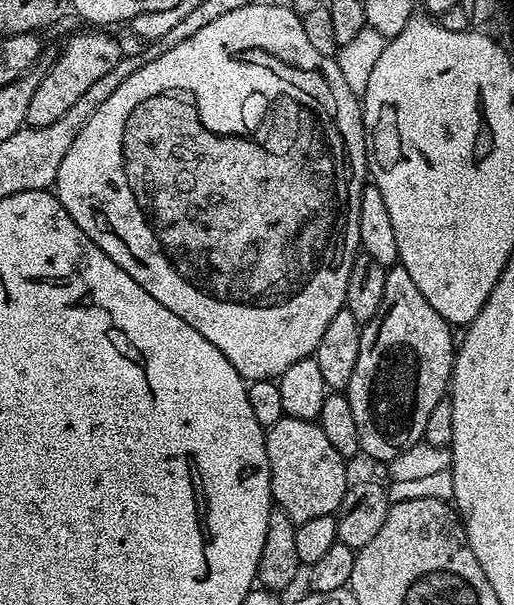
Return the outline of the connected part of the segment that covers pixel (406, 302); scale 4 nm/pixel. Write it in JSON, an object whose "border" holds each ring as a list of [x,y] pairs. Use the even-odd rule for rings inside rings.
{"border":[[[399,264],[387,267],[387,272],[386,292],[382,292],[382,304],[375,316],[369,322],[363,323],[360,332],[360,347],[358,348],[358,364],[354,368],[354,376],[350,376],[350,384],[346,391],[350,400],[350,412],[354,412],[354,424],[358,424],[358,440],[361,451],[365,455],[368,453],[374,461],[381,462],[381,464],[390,463],[396,456],[402,455],[406,449],[412,445],[418,445],[422,441],[426,432],[427,420],[430,419],[430,412],[437,407],[444,395],[449,393],[452,366],[456,362],[458,349],[457,343],[455,341],[452,343],[453,327],[449,326],[446,320],[442,320],[442,316],[438,316],[438,312],[434,312],[434,308],[430,308],[430,300],[426,300],[426,296],[422,296],[422,292],[418,292],[418,284],[414,284],[410,272],[406,272],[406,268]]]}

